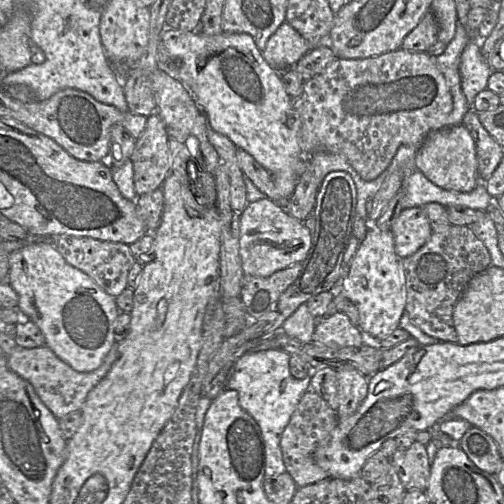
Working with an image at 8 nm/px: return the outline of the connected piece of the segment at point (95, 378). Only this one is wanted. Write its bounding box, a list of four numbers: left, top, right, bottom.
[7,343,117,419]

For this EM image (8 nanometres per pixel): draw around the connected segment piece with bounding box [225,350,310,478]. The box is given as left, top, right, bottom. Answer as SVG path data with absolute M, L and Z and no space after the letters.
M282 350L244 353L233 365L233 373L226 380L225 389L238 392L240 406L257 422L265 454L265 478L286 472L280 448L281 435L288 425L300 399L310 389L310 376L297 379L289 368L290 356Z

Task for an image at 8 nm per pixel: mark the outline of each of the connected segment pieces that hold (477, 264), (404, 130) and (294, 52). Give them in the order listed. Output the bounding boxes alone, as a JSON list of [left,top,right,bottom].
[[402,225,491,343],[293,48,453,181],[263,22,311,70]]

